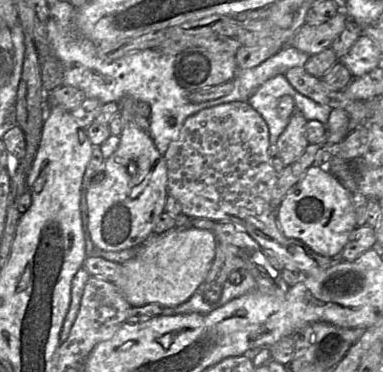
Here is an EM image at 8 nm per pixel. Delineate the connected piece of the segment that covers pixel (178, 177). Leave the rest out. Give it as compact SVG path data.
M234 101L229 103L220 104L214 107L203 109L196 114L188 117L178 133L177 139L171 141L166 152L163 154L166 167L167 167L167 178L168 178L168 193L175 196L181 204L182 214L190 218L205 218L214 221L229 221L234 223L238 228L245 230L261 247L266 250L270 250L278 262L288 269L299 269L308 275L318 275L322 271L330 268L341 258L329 258L315 253L303 242L297 239L289 239L283 235L276 219L276 208L272 206L272 194L277 182L278 174L273 168L269 156L268 149L270 146L269 141L269 128L263 117L248 103L242 101Z

